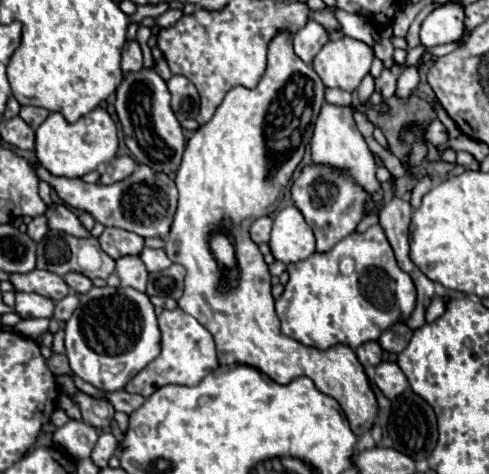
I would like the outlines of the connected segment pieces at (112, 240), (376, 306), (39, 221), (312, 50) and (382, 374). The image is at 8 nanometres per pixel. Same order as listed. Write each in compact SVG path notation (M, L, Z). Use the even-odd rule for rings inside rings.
M106 227L98 241L112 259L120 259L126 255L140 255L144 249L144 237L116 227Z
M372 225L364 233L350 233L344 237L330 253L314 253L300 263L288 265L290 281L282 297L276 301L276 313L282 323L282 333L310 347L332 347L336 343L344 343L356 349L364 341L376 341L380 333L392 323L408 319L416 305L416 287L412 277L404 273L396 259L392 259L392 247L388 247L388 239L384 239L384 231L380 225ZM352 265L352 273L344 275Z
M44 215L34 217L34 219L28 223L28 237L30 237L32 241L40 241L40 239L46 235L46 231L48 231L48 227L46 227Z
M308 19L308 23L294 35L294 53L302 61L312 63L312 59L328 41L328 31L324 31L324 27L320 27L320 23L316 23L314 19Z
M384 361L376 367L374 383L388 399L396 399L396 395L400 395L408 387L408 379L402 373L402 369L390 361Z

